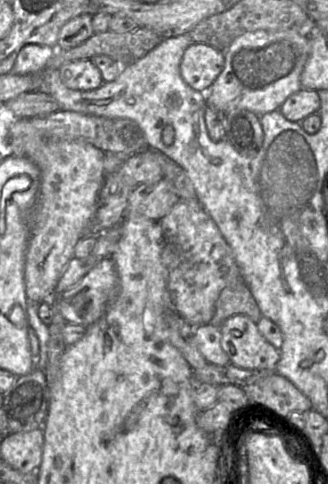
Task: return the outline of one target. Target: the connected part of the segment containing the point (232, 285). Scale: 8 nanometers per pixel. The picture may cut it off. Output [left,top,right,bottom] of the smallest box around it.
[208,276,262,327]

